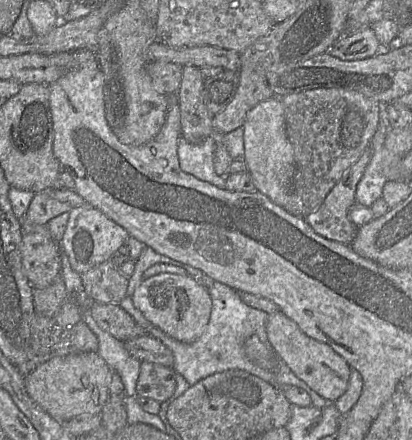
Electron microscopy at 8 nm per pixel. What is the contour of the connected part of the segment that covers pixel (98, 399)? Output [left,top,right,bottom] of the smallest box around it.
[25,352,112,423]

